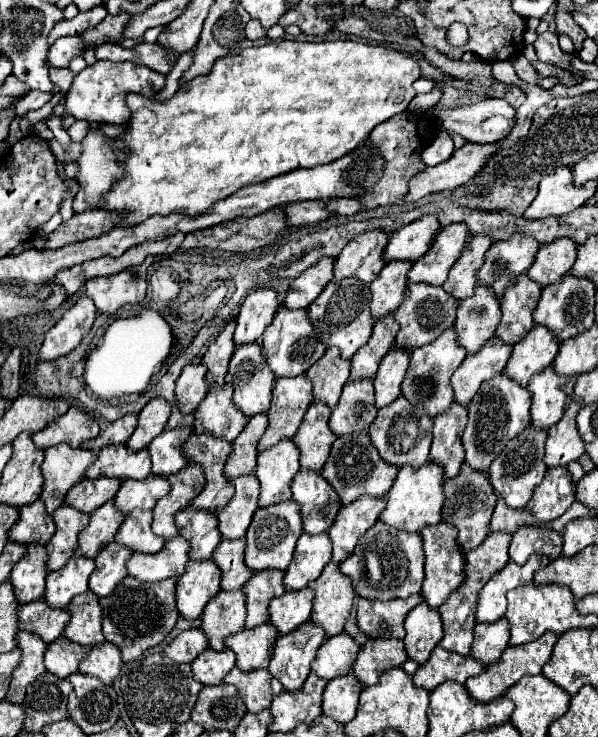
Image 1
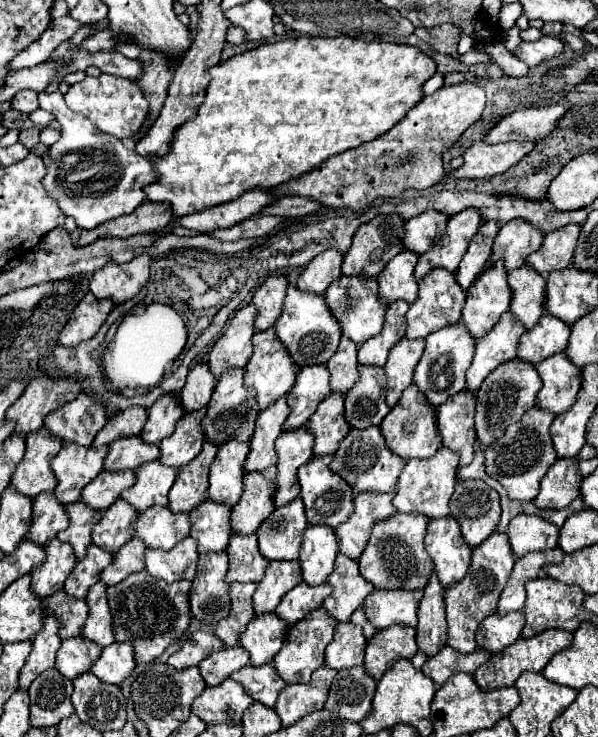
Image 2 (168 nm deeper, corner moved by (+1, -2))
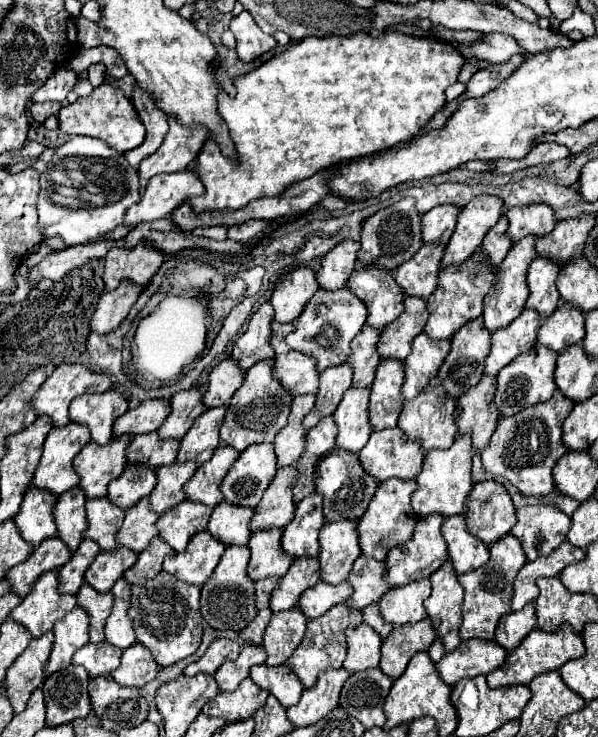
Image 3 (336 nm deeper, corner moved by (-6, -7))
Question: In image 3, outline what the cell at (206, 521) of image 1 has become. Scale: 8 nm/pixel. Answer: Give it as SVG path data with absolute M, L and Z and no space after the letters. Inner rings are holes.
M227 501L219 503L209 519L207 531L213 535L213 539L221 541L223 545L247 545L247 539L251 535L249 521L251 521L253 509L237 507Z

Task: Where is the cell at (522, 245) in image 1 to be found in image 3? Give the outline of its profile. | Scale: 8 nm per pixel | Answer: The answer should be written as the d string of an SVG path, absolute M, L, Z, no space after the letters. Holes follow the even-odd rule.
M531 205L521 209L511 209L505 213L509 219L507 235L513 243L521 241L527 235L543 237L549 235L555 227L555 215L547 205Z

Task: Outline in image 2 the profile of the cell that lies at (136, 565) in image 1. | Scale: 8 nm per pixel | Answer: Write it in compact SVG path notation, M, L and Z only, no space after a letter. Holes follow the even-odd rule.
M192 536L184 538L178 542L178 546L174 546L172 550L146 550L146 570L156 576L162 578L166 582L174 582L174 580L194 580L196 576L196 568L198 568L198 550L196 550L196 540Z

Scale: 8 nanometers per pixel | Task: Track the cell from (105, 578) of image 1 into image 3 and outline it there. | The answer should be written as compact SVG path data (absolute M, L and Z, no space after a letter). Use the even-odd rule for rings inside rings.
M155 537L151 541L151 545L139 553L137 563L123 573L123 579L127 579L127 583L131 583L131 585L145 583L147 579L155 577L161 571L161 563L163 563L165 555L175 555L175 553L171 551L171 547L167 547L167 543L163 543L159 537Z

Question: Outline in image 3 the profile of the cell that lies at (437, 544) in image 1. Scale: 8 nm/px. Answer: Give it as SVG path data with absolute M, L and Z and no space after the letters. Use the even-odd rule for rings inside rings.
M463 515L443 519L441 533L447 541L447 553L457 575L475 571L489 561L489 547L483 541L473 539Z

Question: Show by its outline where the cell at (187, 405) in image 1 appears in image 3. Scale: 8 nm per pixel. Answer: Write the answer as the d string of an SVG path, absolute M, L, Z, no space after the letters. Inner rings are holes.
M223 359L221 363L217 363L213 371L209 373L207 391L203 395L203 405L207 409L227 405L233 393L241 387L243 375L245 373L239 369L239 365L233 359Z

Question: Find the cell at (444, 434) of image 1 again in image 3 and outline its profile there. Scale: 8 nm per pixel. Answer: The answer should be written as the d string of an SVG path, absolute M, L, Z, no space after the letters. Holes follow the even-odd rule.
M483 377L475 387L467 391L467 395L459 397L455 423L459 435L471 435L473 449L477 453L481 453L489 443L491 431L495 431L495 423L499 419L493 403L495 387L497 381L493 377Z

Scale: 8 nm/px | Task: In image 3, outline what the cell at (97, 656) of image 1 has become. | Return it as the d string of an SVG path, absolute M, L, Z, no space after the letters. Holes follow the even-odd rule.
M133 643L127 647L121 655L121 663L115 673L111 673L111 679L125 687L143 687L157 675L157 663L151 657L151 651L147 651L141 643Z

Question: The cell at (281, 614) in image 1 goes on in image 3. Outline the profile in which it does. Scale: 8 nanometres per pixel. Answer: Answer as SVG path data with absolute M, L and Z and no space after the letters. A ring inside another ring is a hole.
M319 581L317 585L313 585L301 593L297 607L307 615L307 619L315 619L315 617L321 617L323 613L327 613L333 605L343 603L349 595L351 595L351 585L347 581L343 581L339 585L327 585L323 581Z

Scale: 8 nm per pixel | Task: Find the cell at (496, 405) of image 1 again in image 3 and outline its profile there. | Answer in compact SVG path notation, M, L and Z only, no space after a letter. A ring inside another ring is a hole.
M535 345L529 353L519 355L515 361L503 367L497 375L497 393L495 393L495 407L499 411L499 417L511 417L529 405L547 401L557 389L553 381L555 361L557 361L557 355L553 351L547 351L545 347Z

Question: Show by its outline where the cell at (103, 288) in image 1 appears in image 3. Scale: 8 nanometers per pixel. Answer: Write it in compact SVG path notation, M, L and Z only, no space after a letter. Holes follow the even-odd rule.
M153 247L113 249L105 257L105 289L113 291L121 281L131 281L139 287L149 285L153 275L163 263L163 253Z

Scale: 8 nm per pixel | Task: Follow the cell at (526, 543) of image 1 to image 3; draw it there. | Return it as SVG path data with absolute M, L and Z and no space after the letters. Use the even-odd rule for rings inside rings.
M529 505L517 511L517 523L513 525L511 535L521 541L527 561L535 561L567 541L569 523L571 519L559 513L557 507Z

